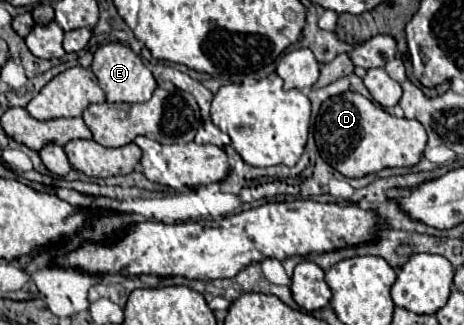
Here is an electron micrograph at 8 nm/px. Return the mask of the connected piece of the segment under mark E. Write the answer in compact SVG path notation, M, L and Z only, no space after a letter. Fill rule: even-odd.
M103 43L93 55L91 71L95 73L109 103L143 103L151 99L151 93L157 89L157 81L153 73L143 65L141 57L121 43Z

